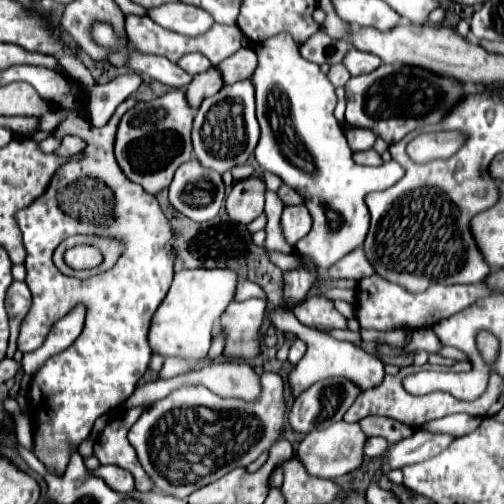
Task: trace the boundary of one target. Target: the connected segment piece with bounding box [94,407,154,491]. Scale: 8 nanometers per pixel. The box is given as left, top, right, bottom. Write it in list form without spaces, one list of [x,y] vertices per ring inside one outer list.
[[[116,407],[116,411],[110,411],[108,415],[112,415],[112,423],[108,423],[106,431],[96,439],[94,455],[98,457],[98,461],[102,465],[110,463],[110,465],[128,469],[136,479],[136,489],[148,491],[154,485],[152,485],[150,477],[144,473],[134,447],[126,439],[128,429],[136,423],[136,419],[140,417],[142,411],[144,411],[142,407],[134,407],[134,409]]]

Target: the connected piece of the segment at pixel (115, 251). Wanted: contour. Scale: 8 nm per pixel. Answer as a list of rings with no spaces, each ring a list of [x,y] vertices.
[[[96,235],[96,237],[94,237],[94,245],[102,247],[102,253],[104,253],[104,263],[102,263],[102,265],[98,265],[98,267],[94,267],[94,269],[90,269],[90,273],[94,273],[94,275],[98,275],[98,273],[104,273],[104,271],[112,269],[112,267],[116,265],[116,261],[120,259],[122,251],[124,251],[124,243],[118,243],[116,239],[100,237],[100,235]]]

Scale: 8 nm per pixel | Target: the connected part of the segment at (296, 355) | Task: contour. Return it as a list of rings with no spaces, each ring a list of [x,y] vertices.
[[[292,339],[290,341],[290,353],[288,353],[288,361],[292,363],[292,365],[296,365],[302,357],[304,357],[304,353],[306,353],[307,346],[304,341],[300,341],[300,339]]]

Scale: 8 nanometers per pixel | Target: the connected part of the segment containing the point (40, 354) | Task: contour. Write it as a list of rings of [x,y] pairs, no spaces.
[[[77,305],[70,313],[58,320],[50,329],[44,343],[36,351],[24,353],[24,359],[22,359],[24,371],[28,375],[34,375],[38,371],[38,367],[48,358],[72,345],[82,332],[85,317],[86,308],[83,305]]]

